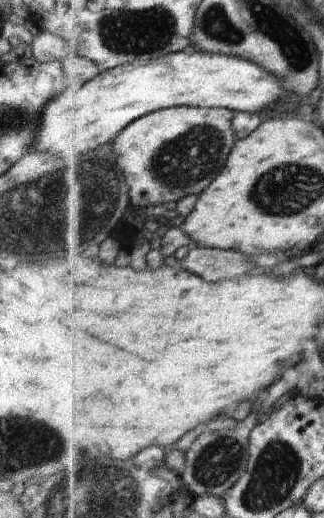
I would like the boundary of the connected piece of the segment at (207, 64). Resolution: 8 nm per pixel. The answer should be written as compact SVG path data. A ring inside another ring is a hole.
M194 47L169 54L151 61L118 65L115 69L102 71L81 87L70 87L59 92L48 100L40 111L36 129L33 132L34 140L29 146L30 152L50 153L60 160L64 158L80 158L92 151L98 150L103 144L112 142L120 131L130 123L154 111L182 105L193 107L224 107L235 111L257 113L268 104L276 102L286 94L285 85L277 76L237 56L214 55L203 53Z

